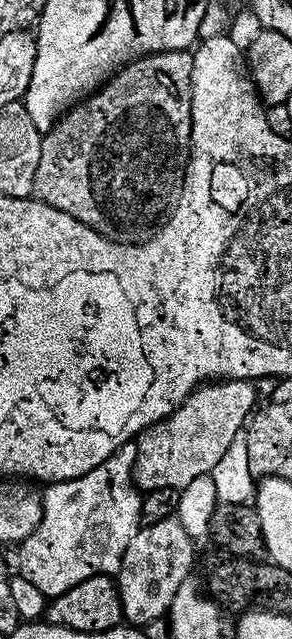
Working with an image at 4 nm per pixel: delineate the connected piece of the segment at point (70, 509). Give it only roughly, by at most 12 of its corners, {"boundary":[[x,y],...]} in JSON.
{"boundary":[[136,446],[43,490],[19,572],[48,599],[116,575],[141,524]]}

